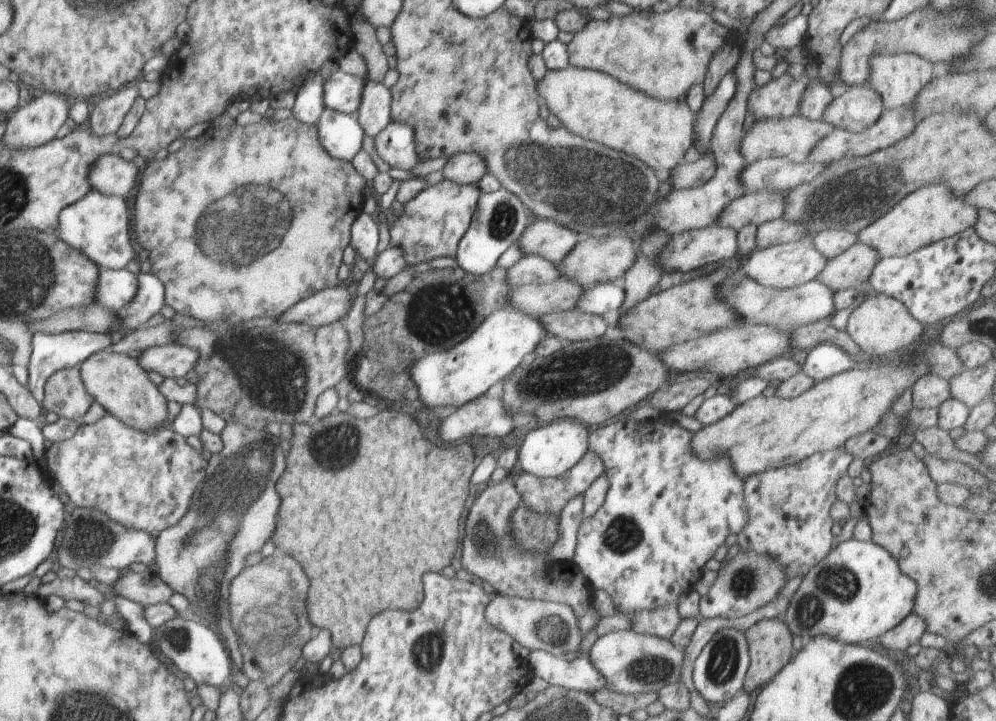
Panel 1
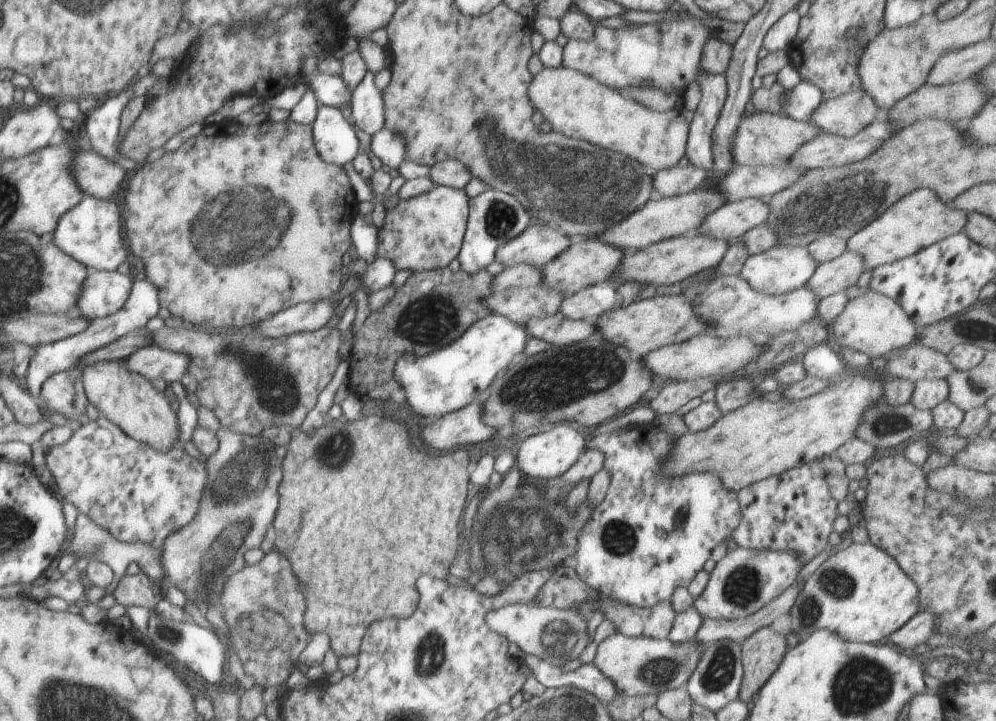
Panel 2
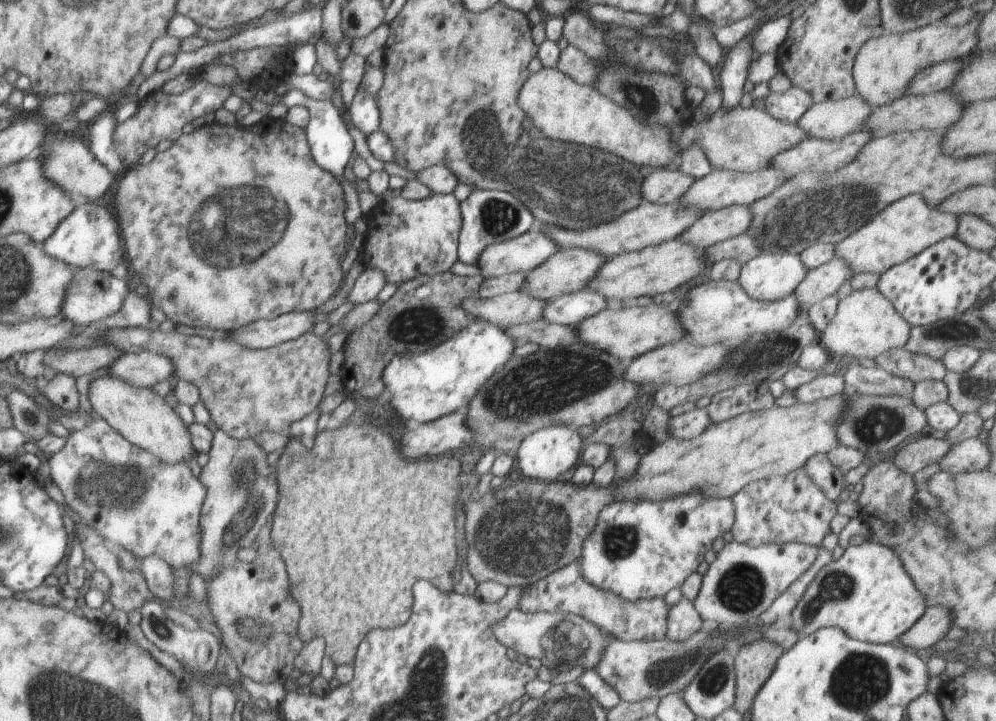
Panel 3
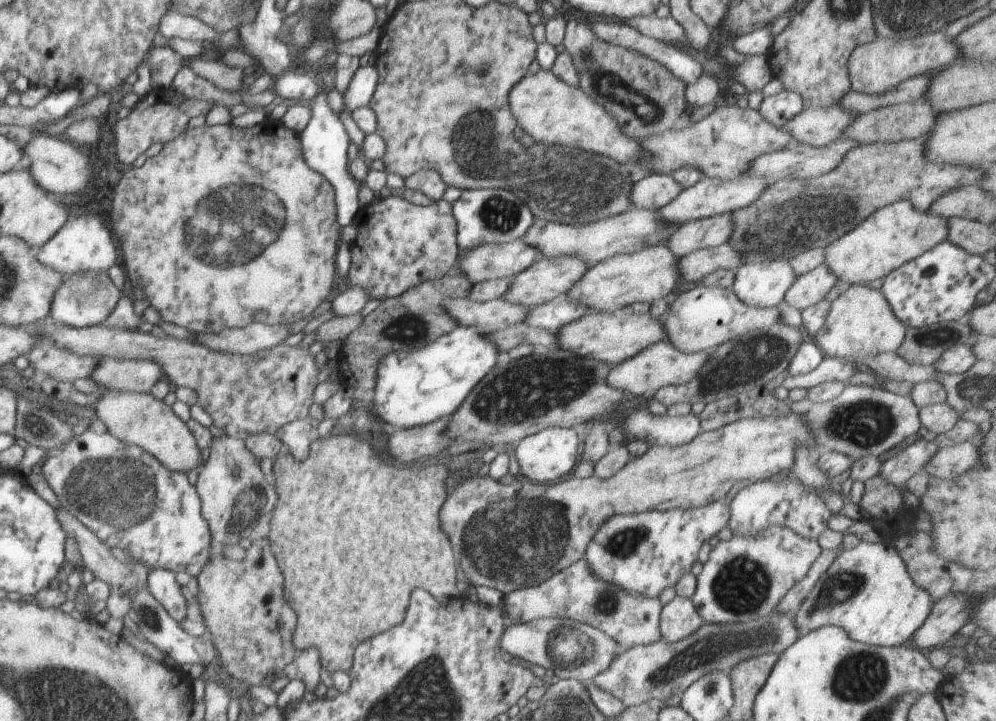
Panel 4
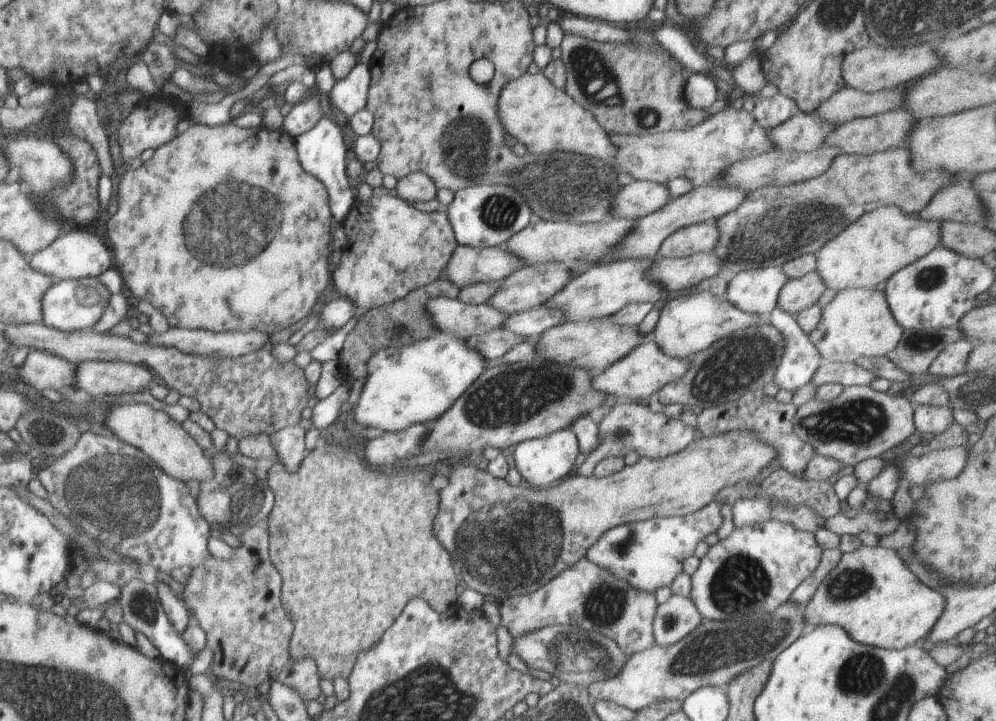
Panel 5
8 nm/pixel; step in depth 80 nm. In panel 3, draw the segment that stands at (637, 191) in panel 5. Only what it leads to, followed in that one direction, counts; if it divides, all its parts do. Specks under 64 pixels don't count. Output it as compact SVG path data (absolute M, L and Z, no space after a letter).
M679 170L652 171L641 182L641 198L652 204L669 205L678 202L696 179Z

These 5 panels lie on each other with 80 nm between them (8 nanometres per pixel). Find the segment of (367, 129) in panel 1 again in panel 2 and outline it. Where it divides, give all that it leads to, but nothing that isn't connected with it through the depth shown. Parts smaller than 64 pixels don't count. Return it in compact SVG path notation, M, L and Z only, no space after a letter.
M366 71L366 76L351 94L350 106L353 124L370 136L384 128L386 120L383 94L375 85L374 77L373 72Z

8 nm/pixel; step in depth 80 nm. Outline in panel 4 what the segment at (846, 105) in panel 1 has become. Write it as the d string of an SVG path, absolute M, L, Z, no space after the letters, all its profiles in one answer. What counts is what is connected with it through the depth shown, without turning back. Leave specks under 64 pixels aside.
M836 105L815 109L802 109L783 126L792 139L803 145L823 147L839 140L844 129L858 115L849 113Z

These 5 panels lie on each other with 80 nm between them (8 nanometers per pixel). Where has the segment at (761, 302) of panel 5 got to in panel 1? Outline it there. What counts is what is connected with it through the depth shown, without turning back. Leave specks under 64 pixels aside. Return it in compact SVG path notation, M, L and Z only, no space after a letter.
M806 237L796 242L755 249L749 256L748 262L741 266L741 270L748 278L762 286L783 291L814 281L826 263L827 258L816 250L812 238Z

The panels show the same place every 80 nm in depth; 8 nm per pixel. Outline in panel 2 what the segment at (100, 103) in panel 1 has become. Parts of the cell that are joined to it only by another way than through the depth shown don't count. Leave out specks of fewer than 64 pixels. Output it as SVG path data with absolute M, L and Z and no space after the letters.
M130 86L119 93L116 98L104 101L102 106L94 106L86 120L87 145L101 157L111 160L112 163L130 173L139 166L134 160L119 153L116 148L116 140L118 140L118 129L120 128L120 115L132 97Z

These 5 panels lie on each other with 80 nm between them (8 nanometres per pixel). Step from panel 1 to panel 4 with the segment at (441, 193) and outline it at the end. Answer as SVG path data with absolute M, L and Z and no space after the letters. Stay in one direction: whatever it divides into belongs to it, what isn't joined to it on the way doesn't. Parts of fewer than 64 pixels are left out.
M376 197L353 220L358 233L351 245L347 288L360 287L368 299L386 300L421 282L438 280L455 268L459 256L457 224L451 204L440 199L428 206L415 205L404 197Z

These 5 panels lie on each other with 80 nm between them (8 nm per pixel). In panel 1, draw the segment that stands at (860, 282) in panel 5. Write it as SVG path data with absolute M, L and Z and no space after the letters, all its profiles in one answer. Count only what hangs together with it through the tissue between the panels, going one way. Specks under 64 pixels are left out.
M928 184L908 193L899 200L884 216L878 217L872 224L857 233L857 242L868 245L877 251L878 260L901 257L916 252L922 247L946 237L961 233L975 225L978 209L956 197L945 184Z

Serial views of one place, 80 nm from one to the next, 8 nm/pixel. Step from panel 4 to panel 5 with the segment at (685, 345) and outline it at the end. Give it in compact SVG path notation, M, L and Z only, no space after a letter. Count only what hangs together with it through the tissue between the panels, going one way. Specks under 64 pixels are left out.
M692 292L692 294L661 304L660 309L658 322L649 336L666 356L675 359L692 358L693 355L712 346L723 336L758 325L765 319L760 315L742 312L739 308L732 306L726 297L720 298L711 295L710 292Z

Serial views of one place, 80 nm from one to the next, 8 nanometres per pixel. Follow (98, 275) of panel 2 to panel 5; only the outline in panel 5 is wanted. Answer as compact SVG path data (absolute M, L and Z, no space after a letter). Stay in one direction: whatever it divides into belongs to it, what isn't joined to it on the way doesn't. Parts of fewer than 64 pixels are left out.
M98 277L56 281L43 296L41 302L43 317L40 323L64 332L81 331L88 326L93 327L102 316L111 295L106 287L100 283Z

